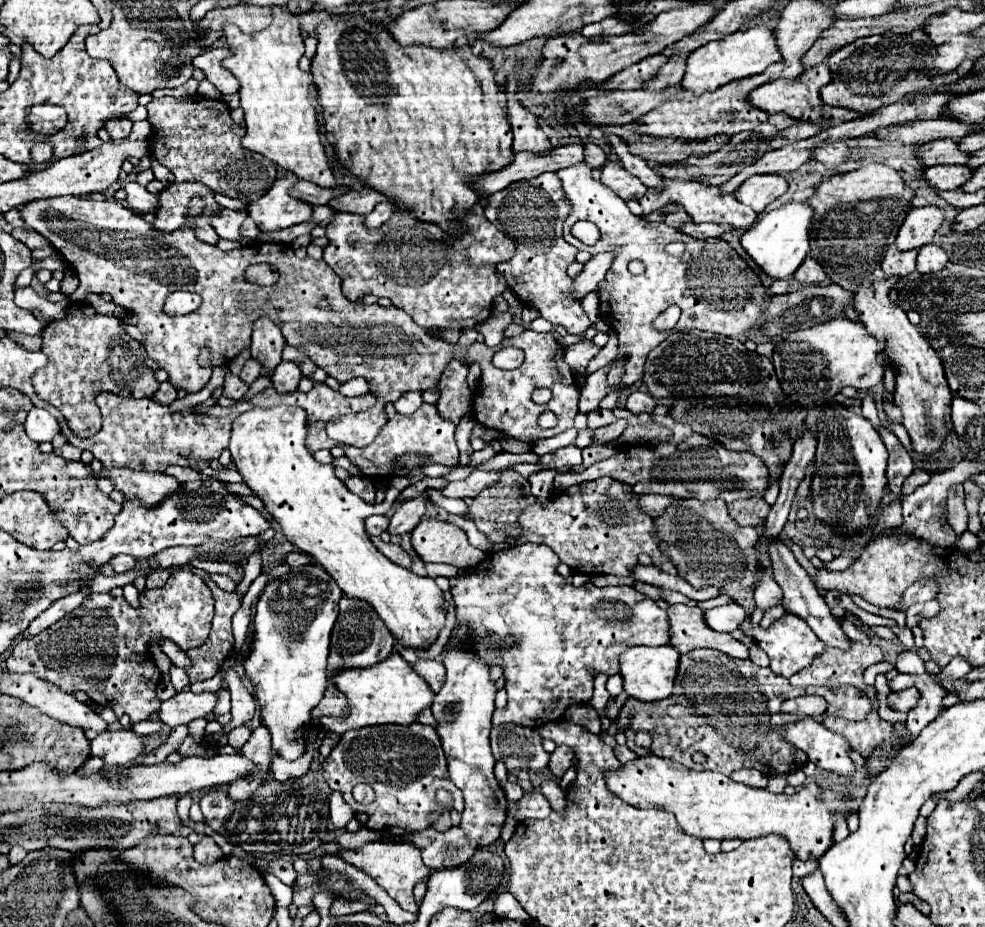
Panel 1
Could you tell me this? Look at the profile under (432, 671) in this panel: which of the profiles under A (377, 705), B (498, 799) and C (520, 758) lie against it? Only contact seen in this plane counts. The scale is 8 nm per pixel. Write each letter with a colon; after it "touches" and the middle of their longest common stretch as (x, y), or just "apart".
A: touches (423, 679)
B: touches (445, 675)
C: apart

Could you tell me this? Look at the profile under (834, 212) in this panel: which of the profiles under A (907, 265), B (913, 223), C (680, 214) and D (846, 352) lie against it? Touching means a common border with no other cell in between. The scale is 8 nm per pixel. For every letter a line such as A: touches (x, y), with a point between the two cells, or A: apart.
A: touches (883, 258)
B: touches (901, 224)
C: apart
D: touches (872, 336)

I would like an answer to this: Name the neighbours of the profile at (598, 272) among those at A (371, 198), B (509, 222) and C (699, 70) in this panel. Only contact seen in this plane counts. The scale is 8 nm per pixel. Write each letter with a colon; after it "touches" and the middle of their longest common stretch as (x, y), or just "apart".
A: apart
B: touches (573, 290)
C: apart

